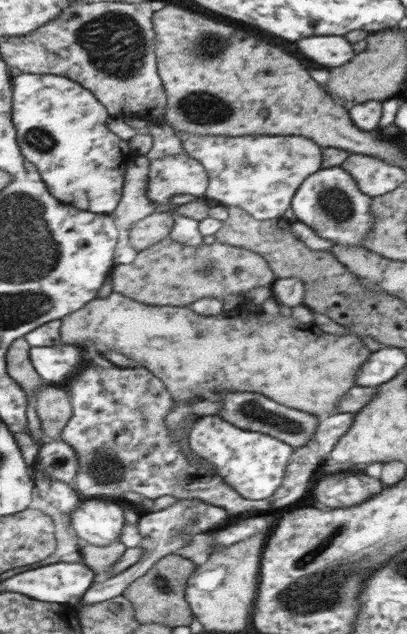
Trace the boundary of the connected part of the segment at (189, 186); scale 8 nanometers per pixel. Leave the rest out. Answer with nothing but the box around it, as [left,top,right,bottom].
[145,153,207,208]

